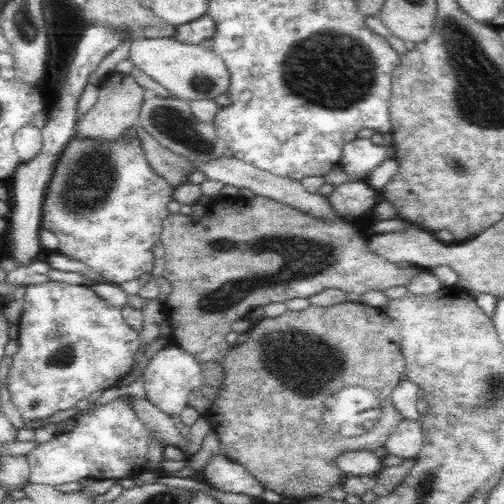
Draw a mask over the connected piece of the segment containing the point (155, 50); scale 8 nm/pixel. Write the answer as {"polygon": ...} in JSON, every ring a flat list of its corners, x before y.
{"polygon":[[174,37,170,38,134,38,128,50,128,60,132,61,144,73,157,83,160,83,170,95,188,102,194,100,214,100,219,95,227,95,230,87,230,73,224,59,218,56,213,50,205,49,201,44,184,44]]}

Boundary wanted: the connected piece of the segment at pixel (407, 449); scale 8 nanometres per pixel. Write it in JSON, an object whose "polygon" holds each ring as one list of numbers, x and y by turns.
{"polygon":[[403,418,384,443,389,454,400,458,412,458,422,450,424,444,420,423]]}

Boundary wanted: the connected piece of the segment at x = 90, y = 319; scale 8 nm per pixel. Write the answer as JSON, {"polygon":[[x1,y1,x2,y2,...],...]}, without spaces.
{"polygon":[[42,278,34,285,27,285,20,321,17,324,18,352,13,357,7,375,10,400,24,421,42,420,54,416,60,410,76,407,76,402,86,399,96,390,116,386,130,373,134,356,141,344,140,332,122,318,120,308,110,306,88,285,68,284]]}

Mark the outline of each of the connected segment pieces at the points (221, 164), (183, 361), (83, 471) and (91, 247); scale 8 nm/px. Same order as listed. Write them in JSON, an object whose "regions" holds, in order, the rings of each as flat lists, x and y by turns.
{"regions":[[[222,156,210,162,193,162,194,170,202,171,207,179,220,181,223,185,236,186,239,188,249,188,256,196,266,197,270,200,280,202,282,205,288,205,310,217,316,219,326,219,326,221,338,221,339,217,335,214,329,199,320,193,308,191,301,180,292,180,288,177,281,177,274,173,256,168,253,164,248,164,238,158,226,158]],[[178,345,162,348,147,364,142,378,146,400,171,417,174,414,180,415,189,405,191,392,201,385,202,379,203,374,198,361]],[[129,396,118,397,92,412,81,415,77,418,78,424,72,432,57,433,50,441,39,444,31,450,26,455,30,465,28,481,55,487,60,484,68,484,68,482,78,482,81,478,96,480,134,478,144,471,145,464,148,462,146,454,152,441,158,439,162,448,168,444,163,438,159,438,156,432,151,432,144,426,144,423,136,415,136,411,132,409,131,398]],[[138,136,118,140,73,138,55,162,42,206,42,227,51,230,59,240,57,251,88,265,106,282,135,282,154,266,153,248,169,216,168,203,173,201,172,185,160,176,146,159]]]}

